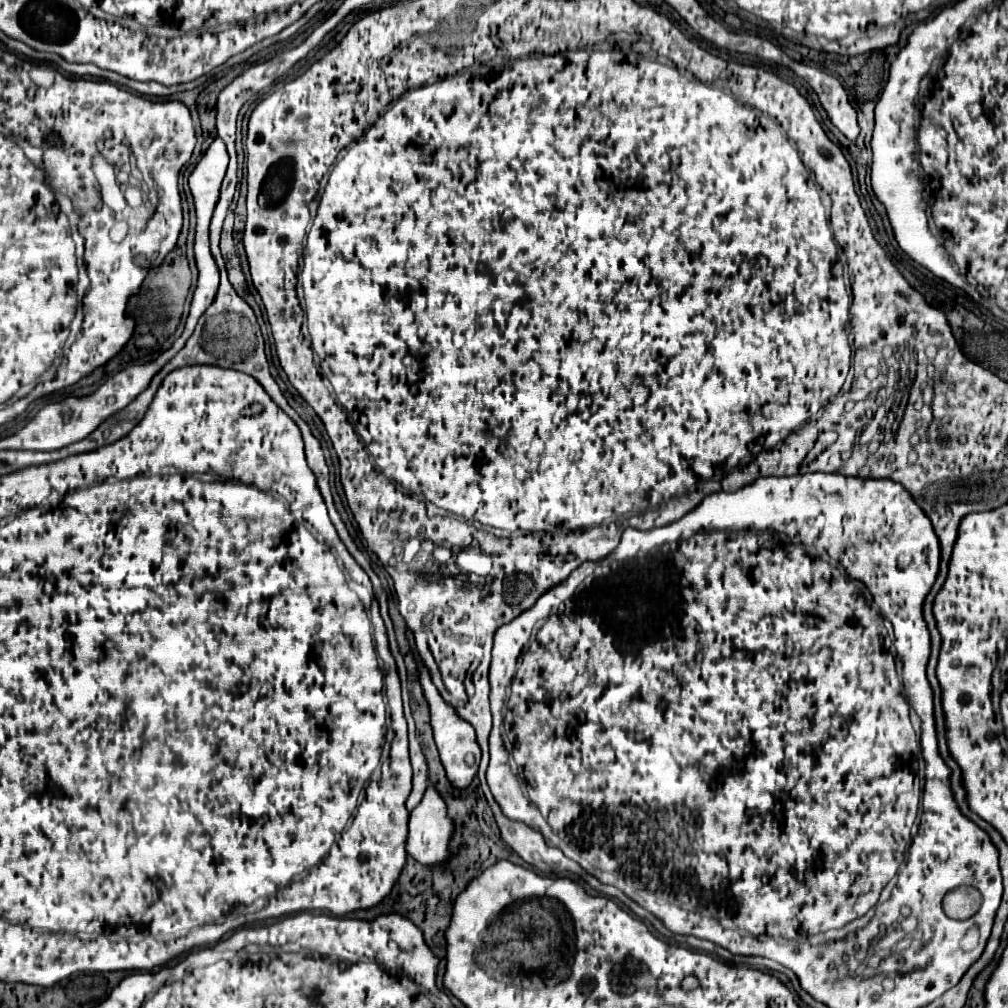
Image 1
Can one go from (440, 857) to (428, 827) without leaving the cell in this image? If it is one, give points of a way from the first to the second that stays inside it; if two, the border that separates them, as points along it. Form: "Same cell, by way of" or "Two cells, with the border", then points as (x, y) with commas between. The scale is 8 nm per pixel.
Same cell, by way of (434, 842)

